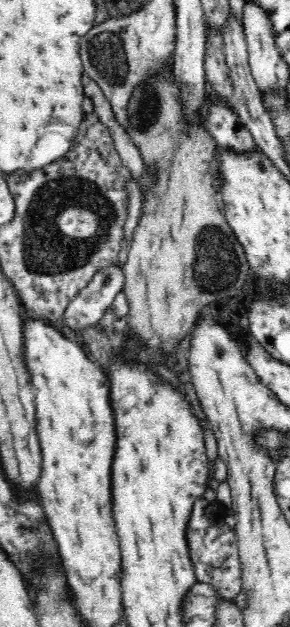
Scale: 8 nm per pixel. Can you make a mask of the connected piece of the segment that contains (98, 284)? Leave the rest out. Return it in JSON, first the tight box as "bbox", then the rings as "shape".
{"bbox":[63,262,125,331],"shape":[[[111,262],[110,266],[98,269],[91,281],[67,304],[63,324],[76,331],[99,322],[125,285],[123,268]]]}

